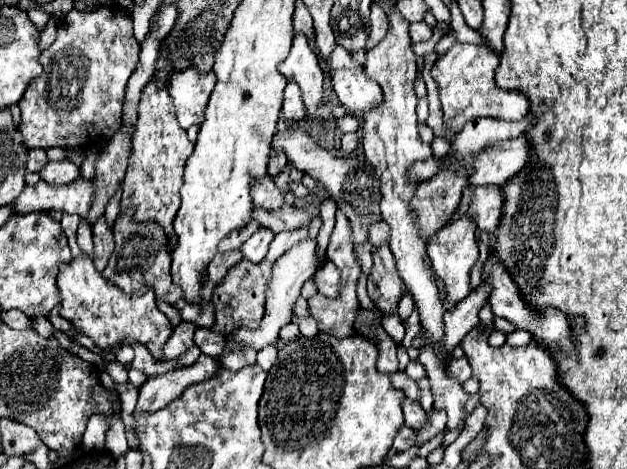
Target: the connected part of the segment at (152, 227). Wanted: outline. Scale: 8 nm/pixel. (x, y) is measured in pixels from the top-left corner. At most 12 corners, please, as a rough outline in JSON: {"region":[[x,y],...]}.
{"region":[[133,209],[113,225],[115,251],[103,275],[125,293],[141,283],[169,305],[171,245],[155,221]]}

